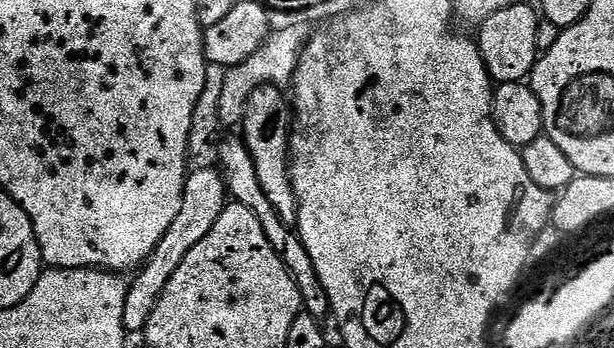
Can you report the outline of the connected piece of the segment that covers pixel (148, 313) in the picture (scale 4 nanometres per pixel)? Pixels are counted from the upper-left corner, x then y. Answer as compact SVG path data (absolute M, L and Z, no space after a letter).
M217 169L214 170L198 170L195 174L193 171L187 177L184 200L180 200L180 213L176 215L175 223L164 234L164 240L154 249L152 256L137 271L138 279L129 283L130 291L124 306L124 322L128 332L145 331L164 288L168 288L168 280L172 280L176 268L184 264L184 256L188 256L188 252L192 252L192 248L196 248L196 244L212 232L216 220L220 220L220 212L228 205L226 179Z

